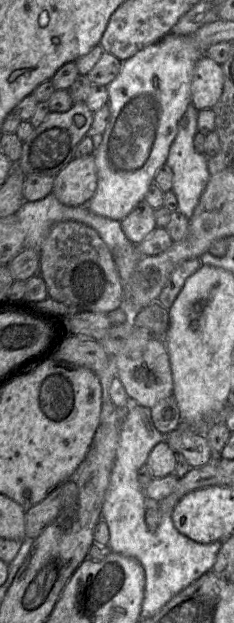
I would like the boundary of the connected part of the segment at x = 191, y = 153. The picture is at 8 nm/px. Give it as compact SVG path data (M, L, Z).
M192 103L187 107L187 110L179 120L177 134L170 146L166 160L167 165L173 171L173 184L171 190L176 195L178 201L177 209L188 219L192 217L200 196L210 178L207 163L208 157L205 154L199 153L194 146L194 136L198 131L198 113L199 110L197 110Z

